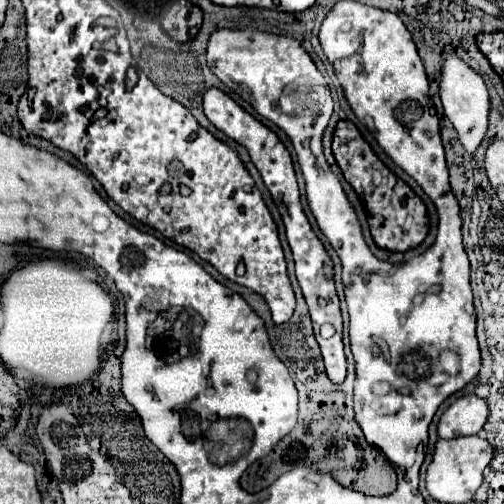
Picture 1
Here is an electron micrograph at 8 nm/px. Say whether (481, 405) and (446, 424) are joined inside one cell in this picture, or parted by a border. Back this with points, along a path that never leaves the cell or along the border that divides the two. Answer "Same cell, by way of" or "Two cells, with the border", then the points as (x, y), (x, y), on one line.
Same cell, by way of (464, 417)

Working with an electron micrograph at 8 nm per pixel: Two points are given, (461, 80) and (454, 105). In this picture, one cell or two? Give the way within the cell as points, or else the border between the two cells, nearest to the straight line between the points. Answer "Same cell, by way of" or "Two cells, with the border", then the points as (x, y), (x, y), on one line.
Same cell, by way of (458, 93)

